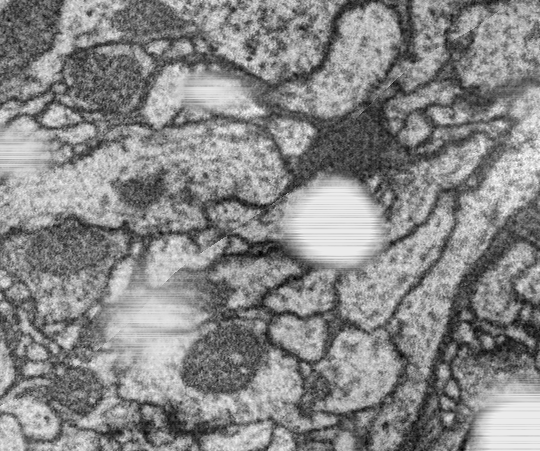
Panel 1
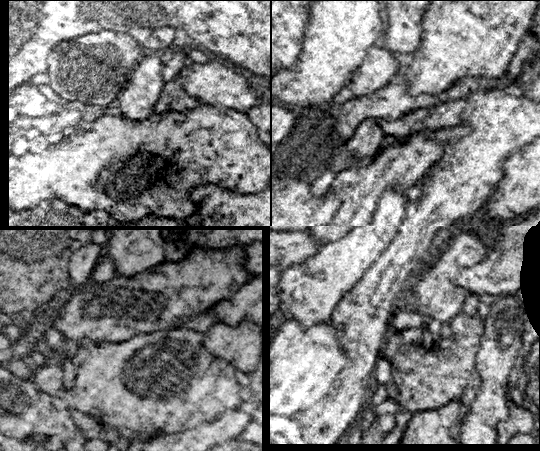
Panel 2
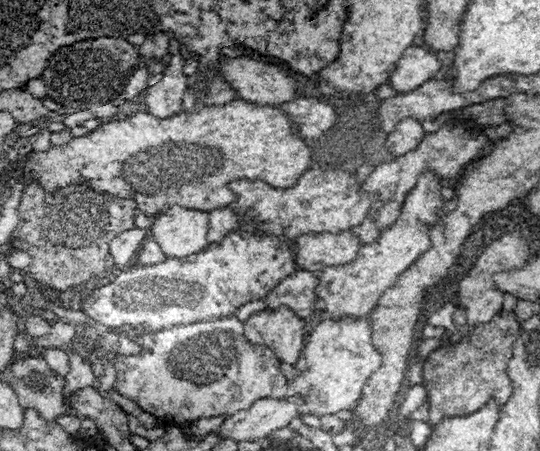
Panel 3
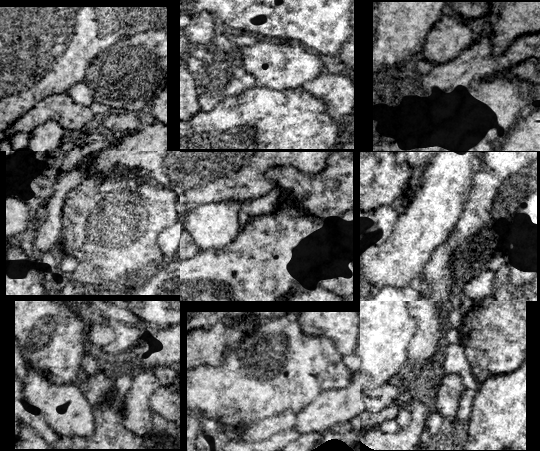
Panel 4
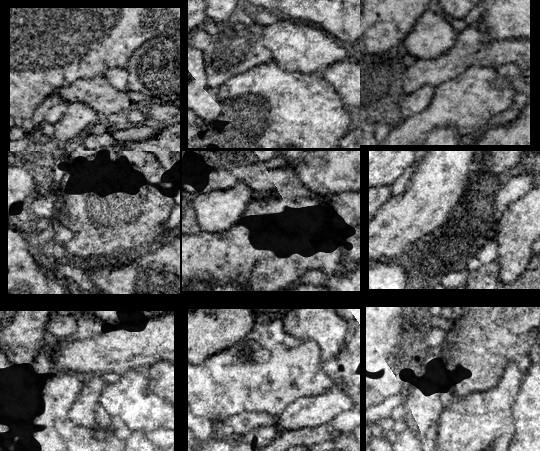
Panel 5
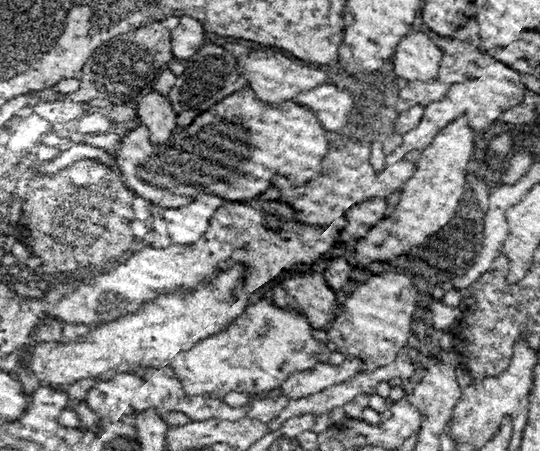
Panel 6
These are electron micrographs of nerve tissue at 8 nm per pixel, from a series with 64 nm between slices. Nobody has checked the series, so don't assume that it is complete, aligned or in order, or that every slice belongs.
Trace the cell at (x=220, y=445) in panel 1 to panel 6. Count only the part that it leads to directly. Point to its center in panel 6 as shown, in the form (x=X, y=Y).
(x=303, y=384)

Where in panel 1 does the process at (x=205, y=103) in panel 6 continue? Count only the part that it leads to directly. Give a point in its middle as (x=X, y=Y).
(x=193, y=112)

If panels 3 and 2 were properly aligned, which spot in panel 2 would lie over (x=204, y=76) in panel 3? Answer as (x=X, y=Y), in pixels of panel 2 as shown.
(x=175, y=82)

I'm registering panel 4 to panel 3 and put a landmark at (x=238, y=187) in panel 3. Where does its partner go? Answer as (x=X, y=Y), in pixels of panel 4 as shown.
(x=263, y=177)

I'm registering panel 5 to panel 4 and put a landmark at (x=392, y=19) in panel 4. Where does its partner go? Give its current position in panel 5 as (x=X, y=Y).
(x=377, y=9)

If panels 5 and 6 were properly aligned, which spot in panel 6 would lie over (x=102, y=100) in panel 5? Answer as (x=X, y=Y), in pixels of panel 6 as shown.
(x=55, y=108)

